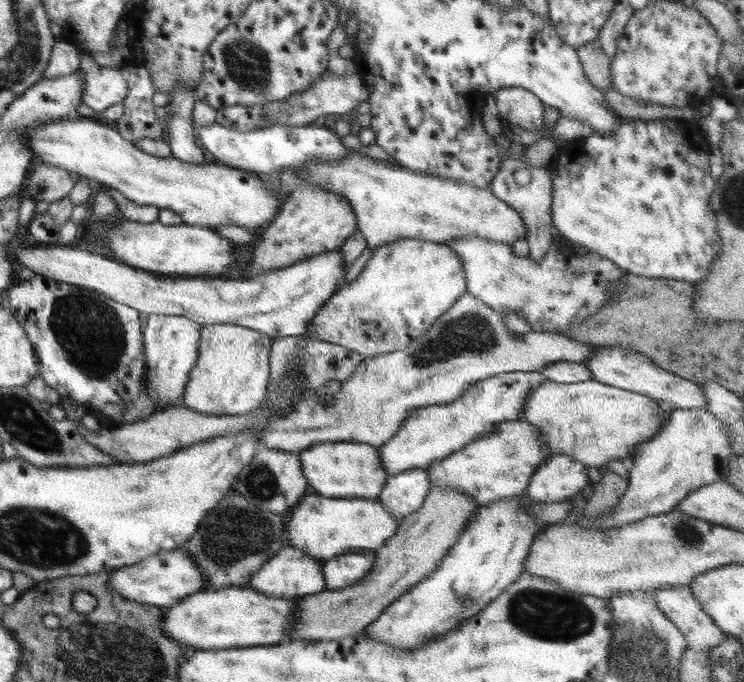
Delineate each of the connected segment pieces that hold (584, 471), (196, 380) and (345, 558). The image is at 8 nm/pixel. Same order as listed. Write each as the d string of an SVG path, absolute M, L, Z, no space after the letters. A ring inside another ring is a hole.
M553 454L533 472L525 492L536 501L564 502L580 496L595 478L595 471L574 457Z
M204 324L198 360L190 371L183 406L201 413L243 415L263 405L270 381L270 350L276 338L238 324Z
M376 550L360 553L346 552L323 563L324 580L328 589L343 589L355 585L372 570Z

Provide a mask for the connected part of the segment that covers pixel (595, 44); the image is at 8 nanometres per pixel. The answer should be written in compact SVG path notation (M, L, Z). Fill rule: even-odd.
M597 39L579 46L577 55L582 63L583 72L592 86L596 86L601 91L613 87L610 72L612 58L604 54L602 46Z

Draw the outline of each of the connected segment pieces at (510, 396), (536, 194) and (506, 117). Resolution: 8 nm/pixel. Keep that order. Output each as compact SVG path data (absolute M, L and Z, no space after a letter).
M540 372L502 373L473 383L454 402L415 408L409 418L404 420L404 424L396 432L396 435L379 447L380 459L382 459L384 467L386 467L386 471L388 471L389 475L395 475L410 469L427 469L430 464L438 462L438 460L444 460L446 456L450 456L452 452L458 452L466 444L494 433L504 421L518 420L530 392L546 381L546 378Z
M509 156L501 158L501 165L493 181L489 185L490 191L522 216L522 221L527 227L526 237L529 244L530 259L540 261L552 247L555 228L552 225L552 196L554 171L552 165L529 166L521 160L513 160Z
M502 88L493 93L502 122L524 130L540 130L544 124L544 103L525 88Z

